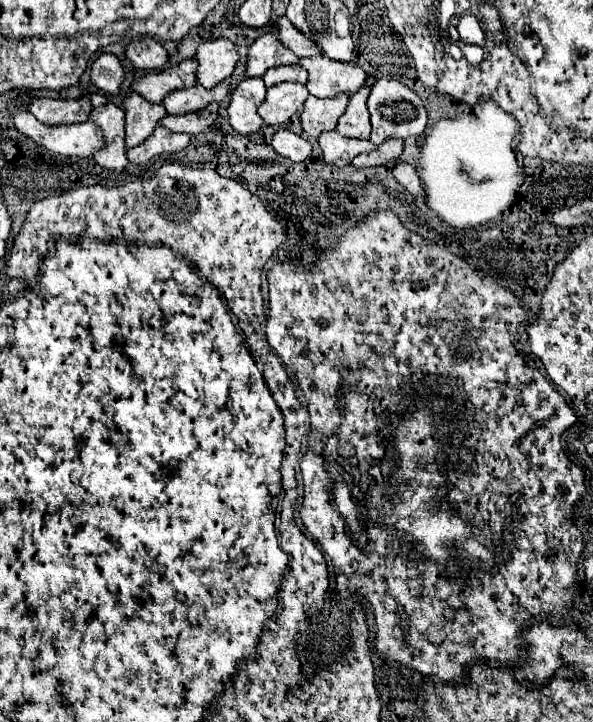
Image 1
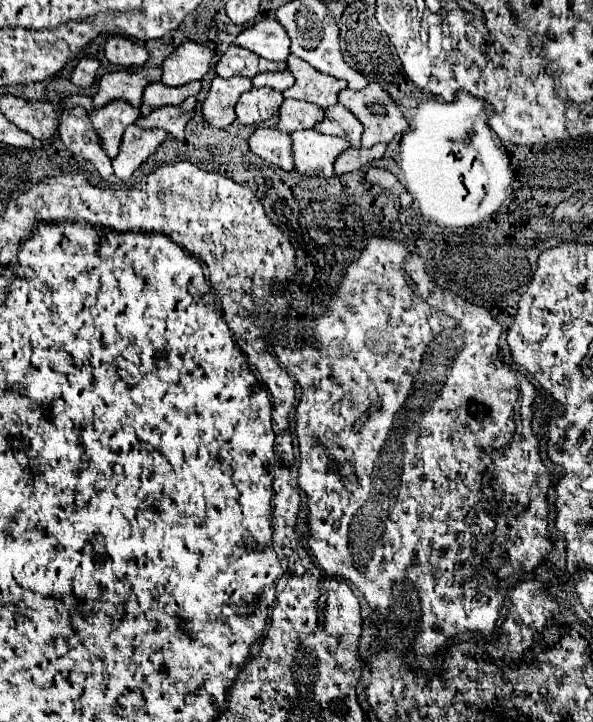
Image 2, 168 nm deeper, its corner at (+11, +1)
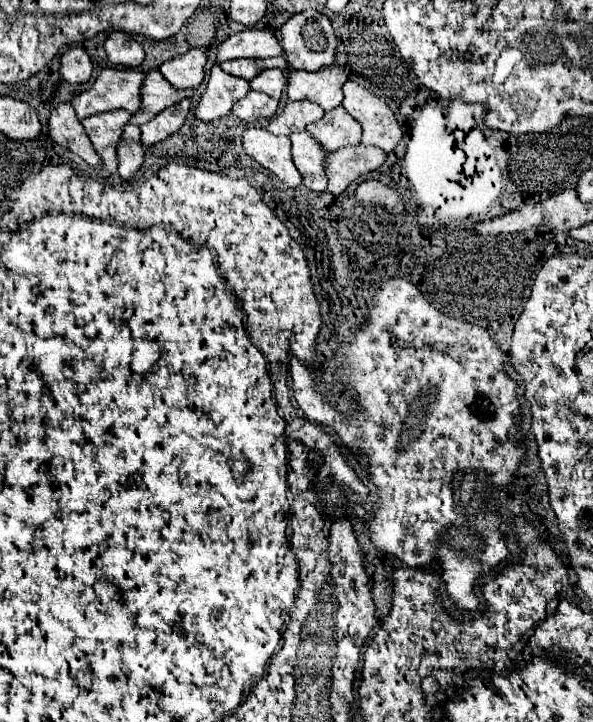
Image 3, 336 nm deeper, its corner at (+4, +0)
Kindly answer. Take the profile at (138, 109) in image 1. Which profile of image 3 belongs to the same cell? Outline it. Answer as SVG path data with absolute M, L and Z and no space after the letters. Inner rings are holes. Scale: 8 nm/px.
M118 109L82 119L86 135L90 137L96 153L100 155L104 169L110 173L116 173L116 137L120 137L120 129L124 123L130 121L130 117L130 113Z

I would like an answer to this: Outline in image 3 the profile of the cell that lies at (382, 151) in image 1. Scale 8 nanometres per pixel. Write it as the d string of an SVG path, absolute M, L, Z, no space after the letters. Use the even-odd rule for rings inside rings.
M372 145L344 147L330 153L324 161L324 171L328 177L326 191L338 197L352 181L380 169L384 161L386 161L386 153Z

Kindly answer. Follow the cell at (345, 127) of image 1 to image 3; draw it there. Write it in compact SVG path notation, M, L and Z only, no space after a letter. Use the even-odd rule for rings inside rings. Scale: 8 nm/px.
M336 107L328 111L320 121L310 123L306 131L326 153L360 143L360 123L354 121L342 107Z

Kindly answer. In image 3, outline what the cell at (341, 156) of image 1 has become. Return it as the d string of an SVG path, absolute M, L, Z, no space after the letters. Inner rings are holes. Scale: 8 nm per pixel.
M306 131L292 133L290 141L292 141L292 161L302 175L302 183L310 191L322 193L326 185L324 167L322 167L326 153L316 145L316 141L312 141L312 137L308 137Z

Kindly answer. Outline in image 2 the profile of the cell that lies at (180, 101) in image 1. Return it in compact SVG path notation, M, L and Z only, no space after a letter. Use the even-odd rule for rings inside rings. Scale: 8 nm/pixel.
M163 82L149 84L149 88L145 88L145 92L143 92L141 116L149 116L149 112L163 108L163 106L179 106L185 98L197 96L199 92L201 92L201 82L185 84L185 86L179 86L179 88L167 86Z

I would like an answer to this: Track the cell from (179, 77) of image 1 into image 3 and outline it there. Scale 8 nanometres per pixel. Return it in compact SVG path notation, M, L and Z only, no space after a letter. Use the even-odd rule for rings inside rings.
M104 69L94 85L70 99L76 117L90 117L104 111L124 109L136 113L140 109L140 85L144 73L130 69Z

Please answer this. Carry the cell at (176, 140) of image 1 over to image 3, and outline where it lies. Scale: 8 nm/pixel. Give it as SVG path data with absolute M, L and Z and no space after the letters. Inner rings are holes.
M124 125L122 137L116 145L118 153L118 173L122 179L128 179L132 173L138 171L138 167L144 161L144 149L140 143L140 127L138 125Z

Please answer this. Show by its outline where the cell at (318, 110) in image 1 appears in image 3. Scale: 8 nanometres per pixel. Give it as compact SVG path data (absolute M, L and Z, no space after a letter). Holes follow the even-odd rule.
M286 101L284 111L276 119L270 119L266 129L272 135L292 135L296 131L304 131L308 123L314 123L322 117L324 109L310 101Z

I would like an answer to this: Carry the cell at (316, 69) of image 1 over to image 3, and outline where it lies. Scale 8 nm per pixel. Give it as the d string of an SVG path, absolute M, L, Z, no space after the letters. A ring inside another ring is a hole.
M336 65L318 71L290 71L288 97L292 101L312 101L324 111L332 111L342 105L342 85L348 81L348 73Z

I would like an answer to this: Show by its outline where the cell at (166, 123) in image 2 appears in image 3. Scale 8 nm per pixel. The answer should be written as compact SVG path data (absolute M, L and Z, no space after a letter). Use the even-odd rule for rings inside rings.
M182 99L180 103L160 111L152 121L148 121L140 127L142 129L142 137L140 137L142 145L150 147L150 145L166 139L174 131L178 131L182 127L182 123L186 121L188 111L190 111L190 101L188 99Z

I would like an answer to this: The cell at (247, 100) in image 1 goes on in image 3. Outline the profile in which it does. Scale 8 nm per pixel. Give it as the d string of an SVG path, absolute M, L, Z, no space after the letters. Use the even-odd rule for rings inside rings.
M214 65L210 71L206 91L194 109L194 115L204 123L214 121L222 115L228 115L232 105L238 99L242 99L248 91L250 91L248 81L244 81L240 77L232 77L232 75L224 73L220 69L220 65Z

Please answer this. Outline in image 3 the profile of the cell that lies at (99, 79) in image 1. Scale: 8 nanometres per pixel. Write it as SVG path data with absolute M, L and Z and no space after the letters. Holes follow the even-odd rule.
M70 47L60 57L60 75L64 81L72 85L86 83L90 79L90 73L92 73L92 61L82 47Z

